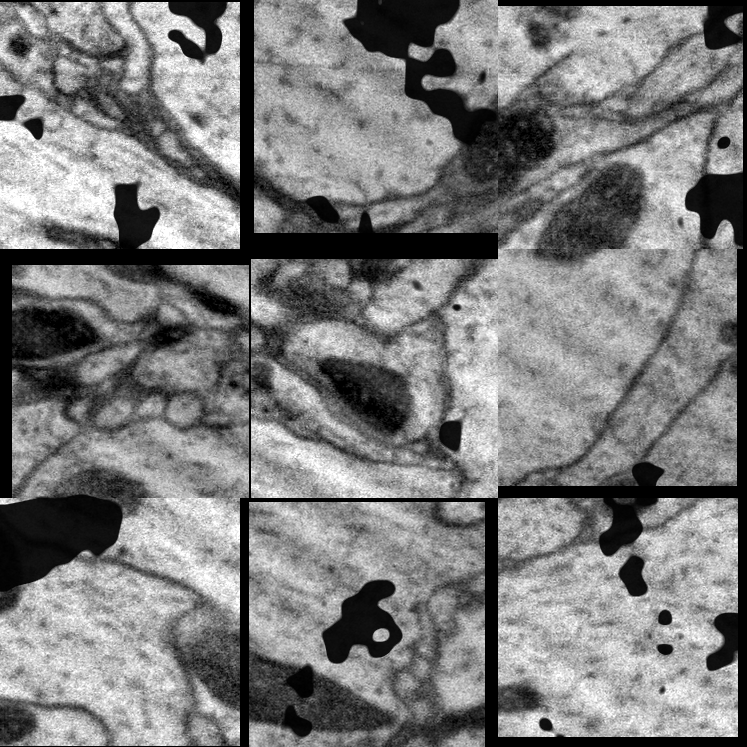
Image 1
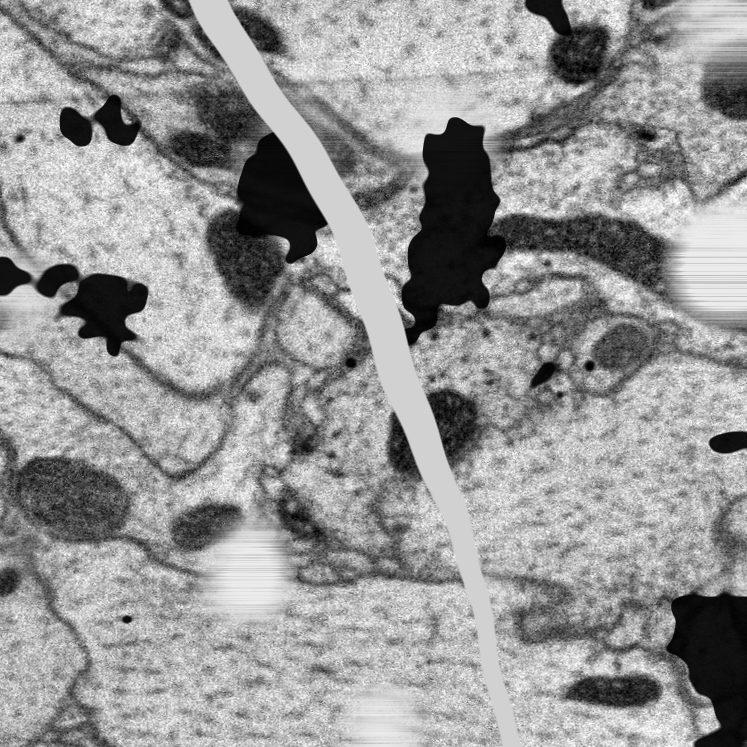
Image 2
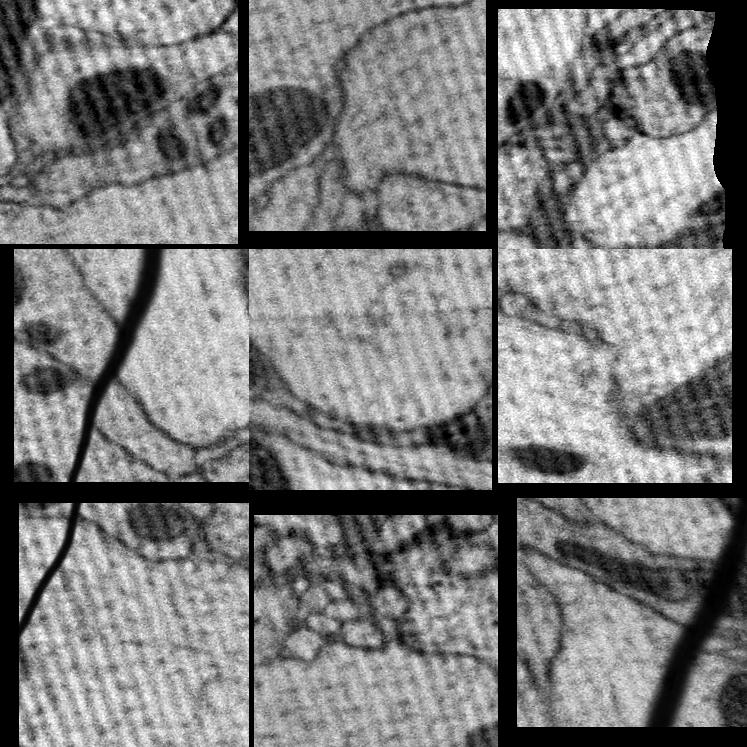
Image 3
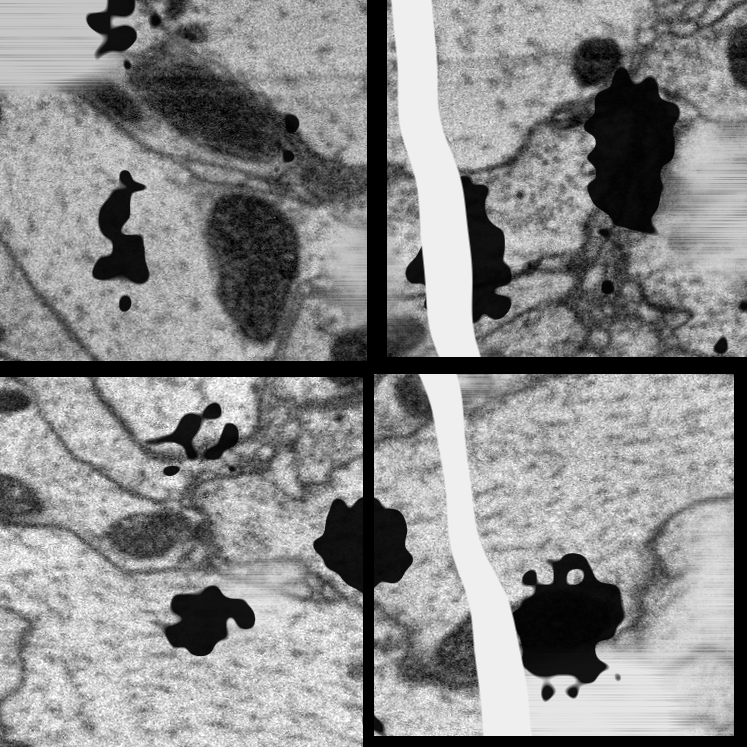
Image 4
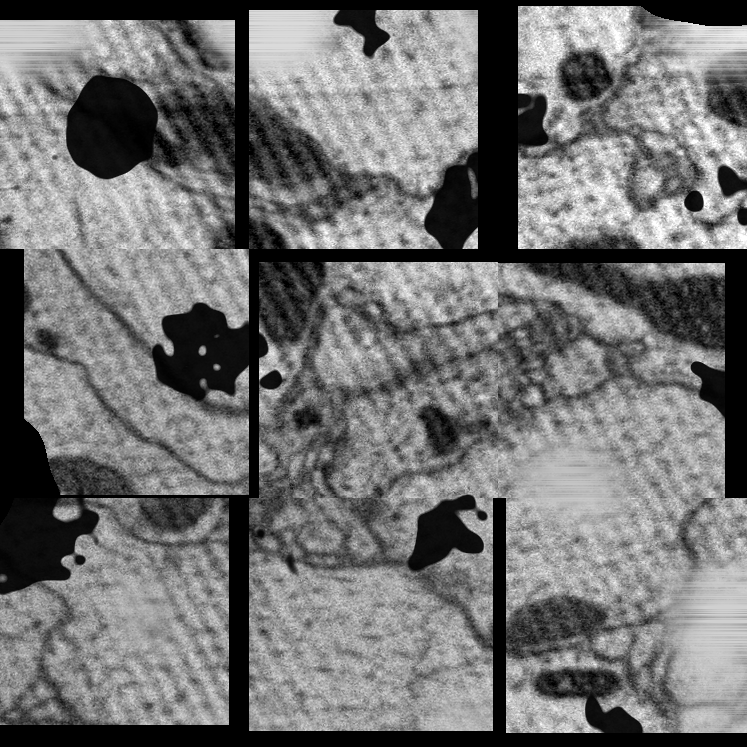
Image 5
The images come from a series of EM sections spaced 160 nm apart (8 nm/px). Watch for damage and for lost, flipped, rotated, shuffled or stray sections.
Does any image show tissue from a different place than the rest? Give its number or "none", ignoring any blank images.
none

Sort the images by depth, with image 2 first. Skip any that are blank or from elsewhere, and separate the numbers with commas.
2, 5, 4, 3, 1

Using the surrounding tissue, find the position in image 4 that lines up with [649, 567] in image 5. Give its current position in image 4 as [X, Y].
[647, 567]

